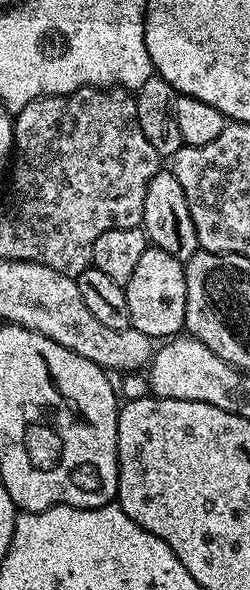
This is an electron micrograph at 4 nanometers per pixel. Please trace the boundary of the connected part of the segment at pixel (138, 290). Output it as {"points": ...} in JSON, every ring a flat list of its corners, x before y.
{"points":[[148,246,145,254,141,254,141,259,133,270,133,278,129,278,125,291,131,327,141,330,141,334,152,338,174,338,184,331,187,301,184,261,173,258,173,254,165,250]]}

